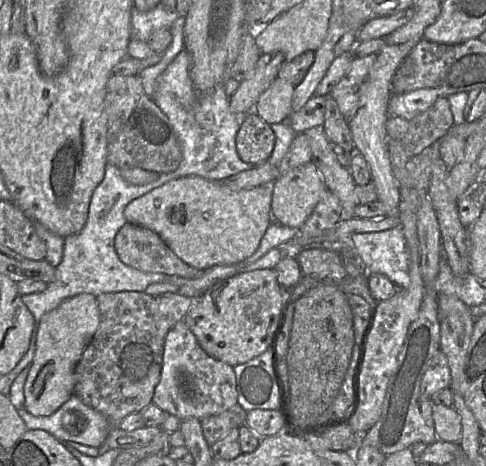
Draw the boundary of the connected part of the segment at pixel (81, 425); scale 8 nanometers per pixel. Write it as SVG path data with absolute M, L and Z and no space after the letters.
M73 395L50 416L36 417L17 410L29 430L44 430L59 441L73 441L100 448L113 430L107 418Z

